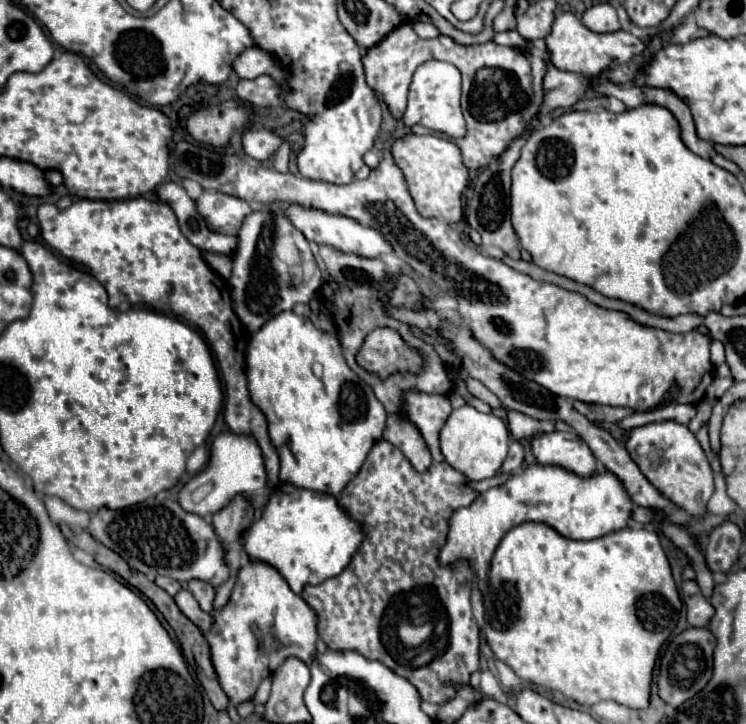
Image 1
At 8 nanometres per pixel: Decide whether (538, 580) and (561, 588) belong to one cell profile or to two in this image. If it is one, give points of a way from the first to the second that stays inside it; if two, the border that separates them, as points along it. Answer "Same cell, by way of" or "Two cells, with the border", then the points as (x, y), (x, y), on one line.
Same cell, by way of (550, 579)

